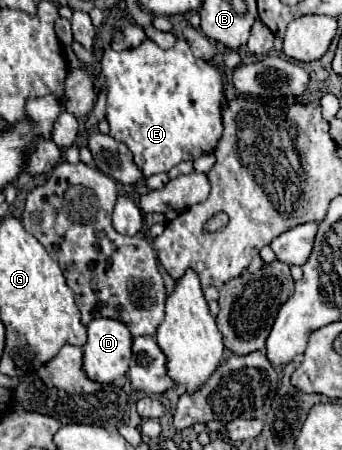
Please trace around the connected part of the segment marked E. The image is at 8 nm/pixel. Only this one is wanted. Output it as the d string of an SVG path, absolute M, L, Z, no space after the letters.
M152 39L120 53L106 49L100 65L108 81L110 135L130 149L144 177L168 173L174 165L216 149L222 137L222 77L204 59L194 57L184 39L170 49L160 49Z

